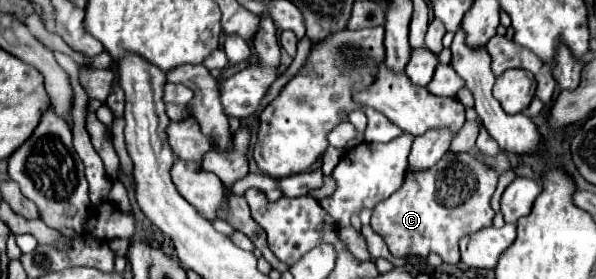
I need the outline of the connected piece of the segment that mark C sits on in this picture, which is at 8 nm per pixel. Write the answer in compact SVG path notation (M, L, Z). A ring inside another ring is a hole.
M445 153L435 167L407 175L399 191L375 205L371 227L383 237L393 257L437 253L445 263L459 263L459 239L469 231L491 225L493 209L489 199L497 187L499 175L479 163L471 153Z

